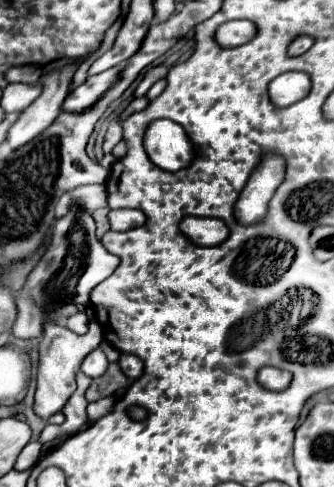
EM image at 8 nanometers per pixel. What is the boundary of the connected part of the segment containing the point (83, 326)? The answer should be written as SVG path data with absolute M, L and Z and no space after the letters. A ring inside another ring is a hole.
M76 313L76 315L68 317L68 321L66 321L66 327L68 327L70 331L78 333L78 335L84 335L84 333L88 333L88 317L86 317L86 313Z

